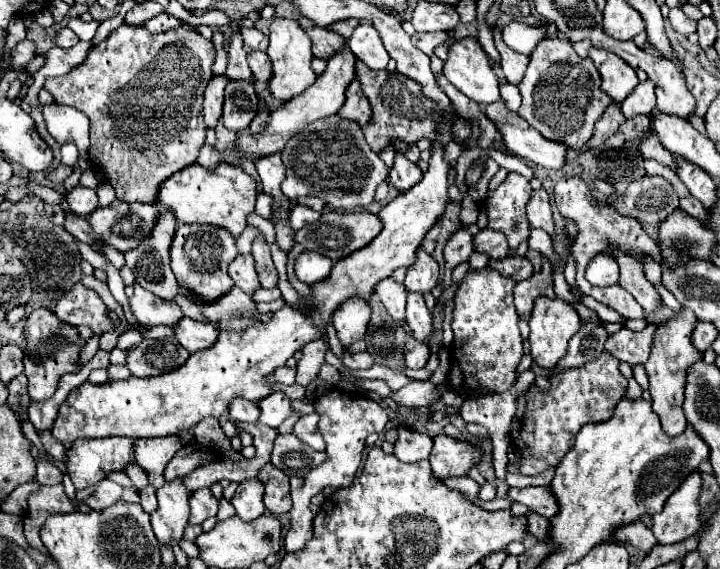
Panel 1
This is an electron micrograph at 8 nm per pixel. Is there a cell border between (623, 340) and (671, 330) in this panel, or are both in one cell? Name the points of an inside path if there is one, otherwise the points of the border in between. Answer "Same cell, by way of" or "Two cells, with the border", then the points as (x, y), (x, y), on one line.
Two cells, with the border (644, 366), (646, 364), (646, 361), (649, 359), (651, 353), (651, 348), (653, 342), (655, 341), (655, 334), (658, 328), (658, 324)

